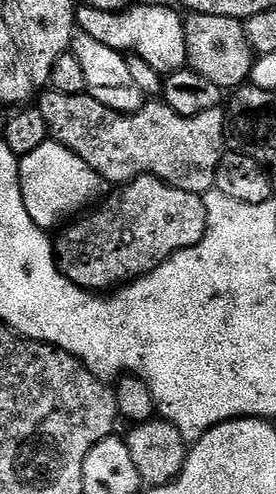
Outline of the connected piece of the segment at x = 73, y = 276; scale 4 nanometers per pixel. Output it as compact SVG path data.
M138 176L136 180L130 180L112 192L115 193L111 197L108 195L98 207L91 210L96 212L88 211L80 215L71 222L76 224L68 223L58 233L60 236L54 237L55 264L59 273L69 282L88 290L111 290L141 276L148 276L173 254L197 246L197 242L201 242L209 223L209 208L200 193L174 188L172 184L167 184L155 176Z

